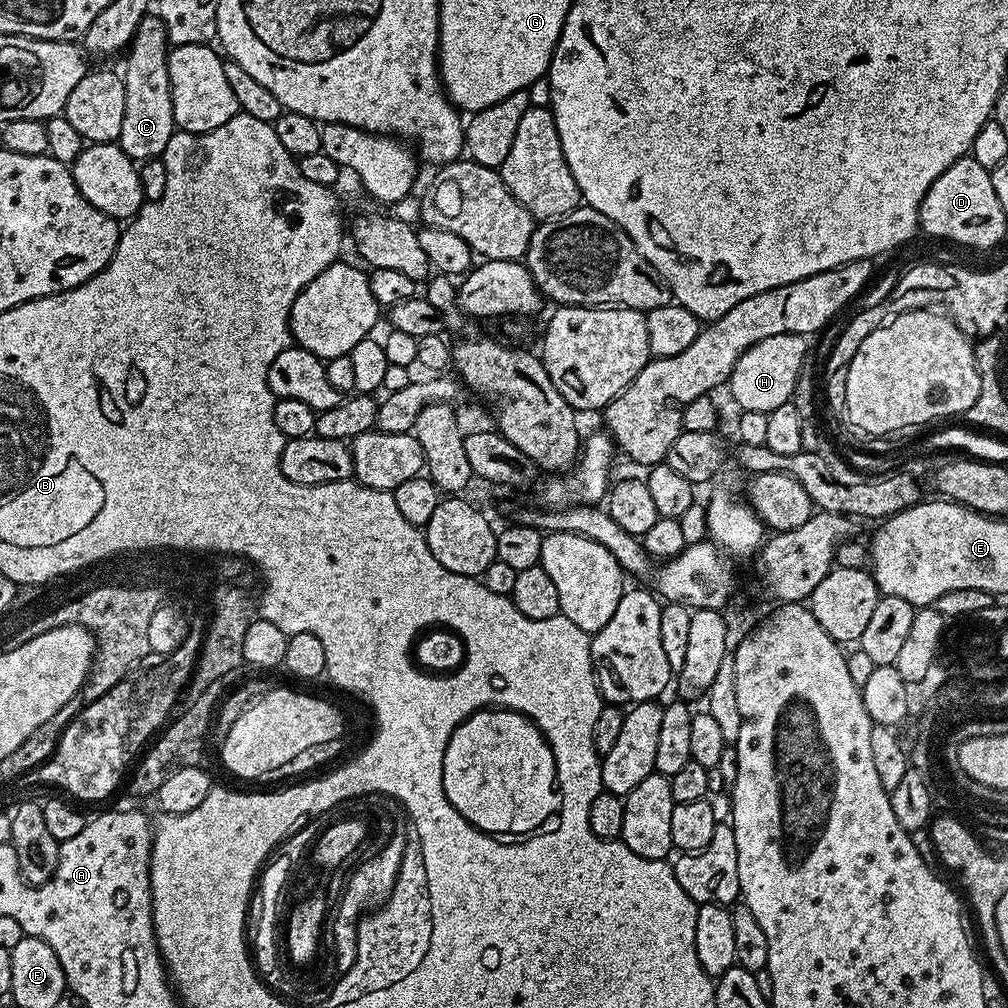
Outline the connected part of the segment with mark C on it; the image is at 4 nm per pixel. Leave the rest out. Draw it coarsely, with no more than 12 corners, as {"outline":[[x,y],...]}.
{"outline":[[149,14],[126,49],[126,115],[131,160],[163,157],[176,128],[170,45]]}

